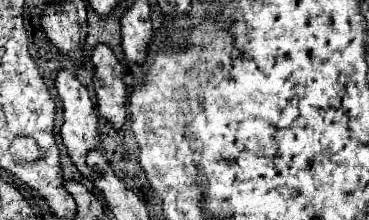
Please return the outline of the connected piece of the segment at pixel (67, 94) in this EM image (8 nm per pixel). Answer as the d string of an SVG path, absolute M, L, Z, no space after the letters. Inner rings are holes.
M60 68L58 74L56 74L56 92L58 92L58 98L62 100L62 116L64 116L64 122L62 122L62 128L60 128L60 136L68 148L68 154L72 158L72 162L78 166L80 174L86 176L86 178L92 178L94 172L86 168L84 164L84 156L88 152L88 148L96 148L100 144L100 138L98 138L98 114L88 98L88 92L86 88L78 82L78 78L68 70L68 68Z

